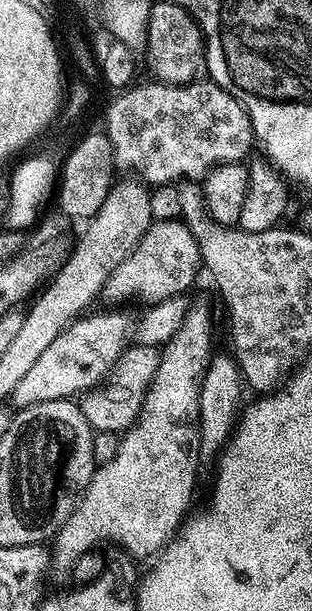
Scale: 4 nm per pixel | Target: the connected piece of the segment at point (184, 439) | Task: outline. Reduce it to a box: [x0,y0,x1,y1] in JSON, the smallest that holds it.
[51,309,214,567]

